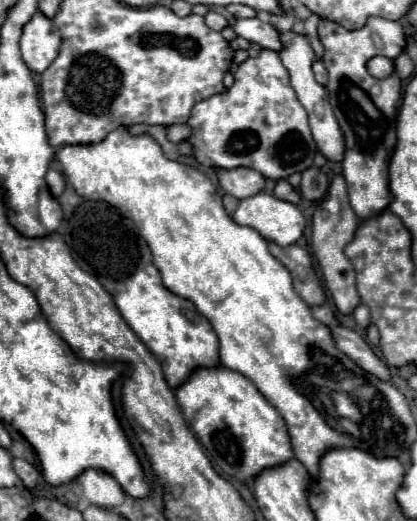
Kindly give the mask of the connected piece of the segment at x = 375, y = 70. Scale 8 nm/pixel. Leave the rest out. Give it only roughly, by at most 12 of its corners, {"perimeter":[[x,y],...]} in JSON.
{"perimeter":[[377,55],[367,61],[367,71],[375,79],[385,79],[395,71],[389,57]]}

